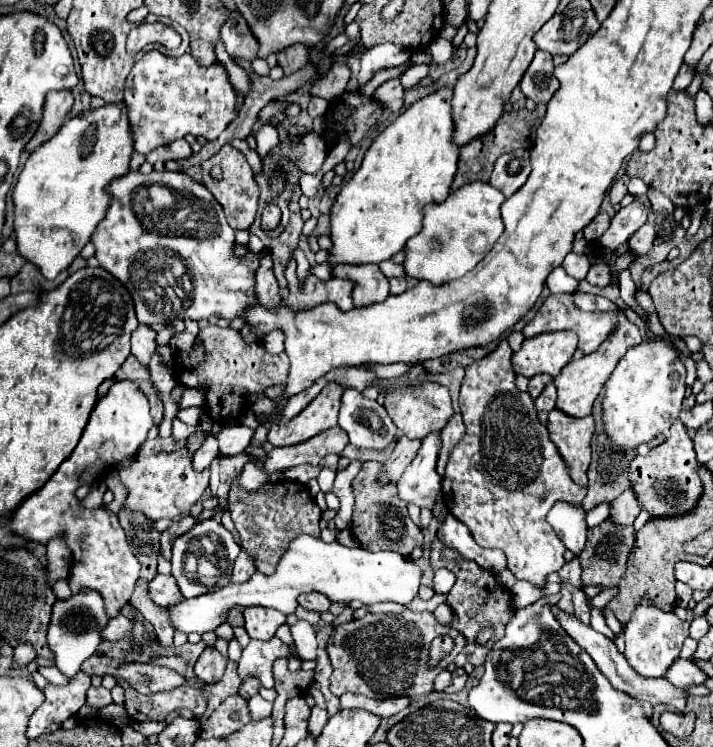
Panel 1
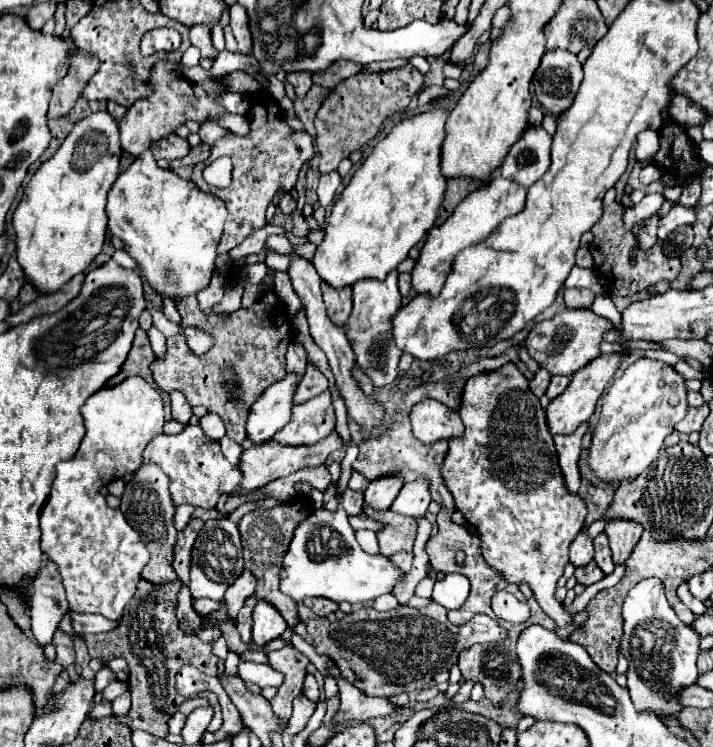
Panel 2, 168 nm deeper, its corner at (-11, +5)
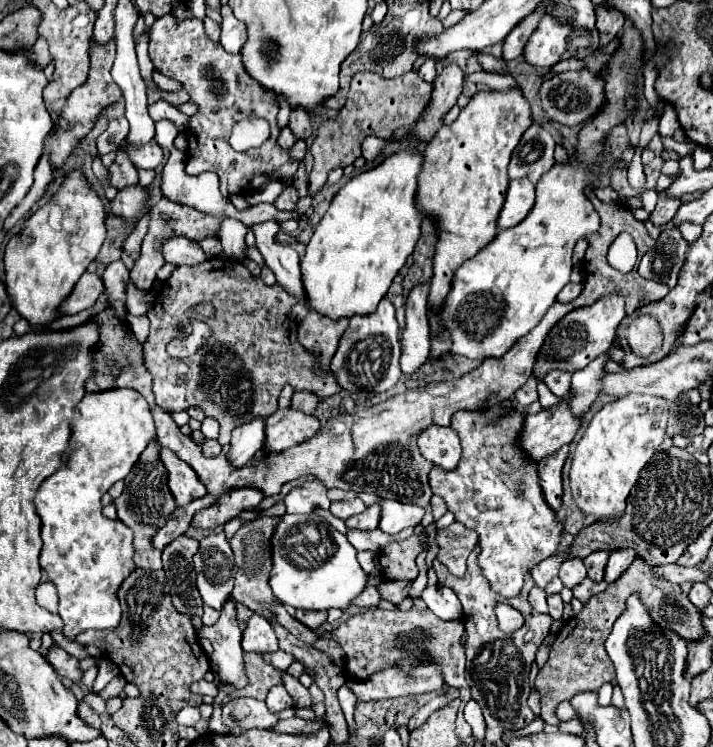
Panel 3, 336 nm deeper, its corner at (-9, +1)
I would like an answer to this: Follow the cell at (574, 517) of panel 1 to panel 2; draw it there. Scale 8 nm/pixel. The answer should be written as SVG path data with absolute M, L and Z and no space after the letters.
M582 528L578 532L578 536L574 538L574 542L570 544L570 562L574 566L584 566L592 560L594 556L594 546L592 546L592 538L588 536L588 530Z

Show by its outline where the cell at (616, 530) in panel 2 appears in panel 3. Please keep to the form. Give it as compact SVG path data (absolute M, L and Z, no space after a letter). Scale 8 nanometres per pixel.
M624 548L624 550L618 550L618 552L610 552L610 560L608 560L608 566L606 566L606 574L604 574L604 582L616 582L632 564L634 560L634 550L632 548Z

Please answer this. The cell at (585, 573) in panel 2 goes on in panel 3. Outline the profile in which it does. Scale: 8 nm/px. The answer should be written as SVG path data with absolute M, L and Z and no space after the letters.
M584 578L582 580L582 584L578 584L578 588L574 588L572 592L574 592L574 598L576 600L580 600L582 604L586 604L594 594L598 594L598 592L604 592L604 588L606 588L608 584L602 580L602 582L594 582L594 580L588 580L588 578Z

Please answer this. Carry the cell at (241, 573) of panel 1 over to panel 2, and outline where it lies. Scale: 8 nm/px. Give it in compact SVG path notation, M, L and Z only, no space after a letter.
M244 570L244 572L236 578L236 582L226 590L226 594L224 594L224 602L226 602L226 606L228 606L230 620L236 622L238 610L242 608L244 600L254 594L254 590L256 590L256 576L254 576L250 570Z

